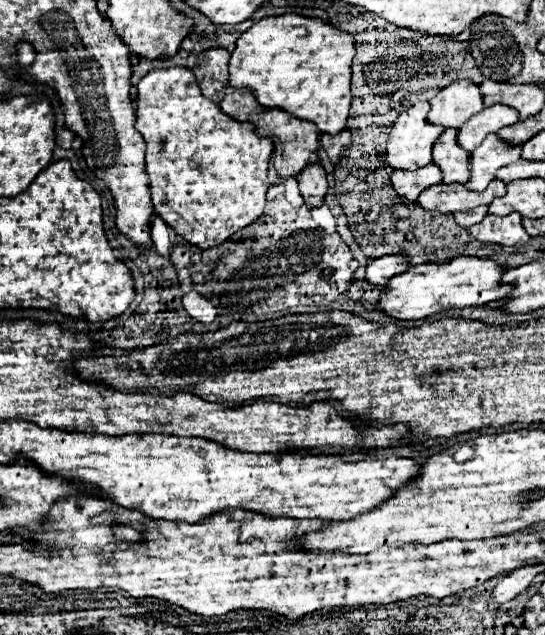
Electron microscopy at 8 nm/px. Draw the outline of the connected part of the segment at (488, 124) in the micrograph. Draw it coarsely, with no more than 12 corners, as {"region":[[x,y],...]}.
{"region":[[504,104],[484,108],[458,132],[458,142],[472,152],[500,128],[518,122]]}

